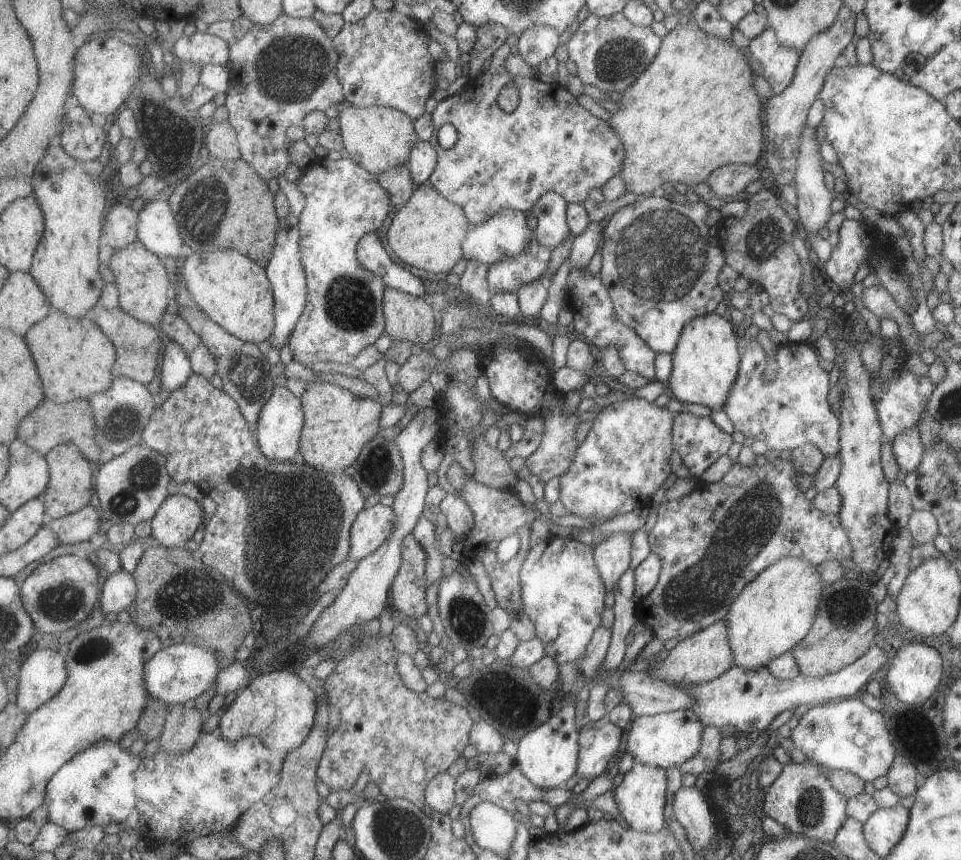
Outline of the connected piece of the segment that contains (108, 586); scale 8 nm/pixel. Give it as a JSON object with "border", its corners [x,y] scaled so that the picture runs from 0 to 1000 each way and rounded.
{"border":[[[131,662],[116,667],[108,680],[108,693],[105,695],[111,716],[120,717],[127,709],[133,709],[145,694],[145,677]]]}

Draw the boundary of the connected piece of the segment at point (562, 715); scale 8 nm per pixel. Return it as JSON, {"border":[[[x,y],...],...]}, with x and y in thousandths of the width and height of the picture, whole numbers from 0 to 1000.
{"border":[[[591,816],[582,829],[543,858],[539,873],[539,891],[545,893],[554,909],[567,917],[585,915],[602,898],[605,885],[605,848],[601,847],[601,826]]]}

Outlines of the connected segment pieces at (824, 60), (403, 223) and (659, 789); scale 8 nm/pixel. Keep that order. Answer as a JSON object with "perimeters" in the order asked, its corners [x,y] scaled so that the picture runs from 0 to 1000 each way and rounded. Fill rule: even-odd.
{"perimeters":[[[[877,6],[872,13],[871,22],[855,37],[849,38],[834,60],[831,73],[825,94],[809,110],[799,116],[799,124],[795,133],[799,159],[796,163],[796,181],[799,195],[803,198],[810,219],[827,208],[829,197],[829,177],[831,176],[831,158],[839,147],[841,127],[851,108],[855,105],[861,86],[876,71],[876,59],[887,49],[890,14]]],[[[446,213],[434,217],[427,235],[411,251],[404,271],[411,295],[422,307],[466,319],[485,300],[483,285],[492,265],[486,244]]],[[[662,887],[651,899],[648,910],[639,921],[642,940],[661,966],[681,970],[693,960],[691,953],[693,905],[692,893]]]]}

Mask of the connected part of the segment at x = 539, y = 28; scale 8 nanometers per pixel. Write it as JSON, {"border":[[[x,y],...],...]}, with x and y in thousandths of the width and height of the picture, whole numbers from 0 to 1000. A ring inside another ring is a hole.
{"border":[[[557,28],[541,42],[541,63],[555,78],[576,65],[583,56],[583,38],[579,33],[567,28]]]}

